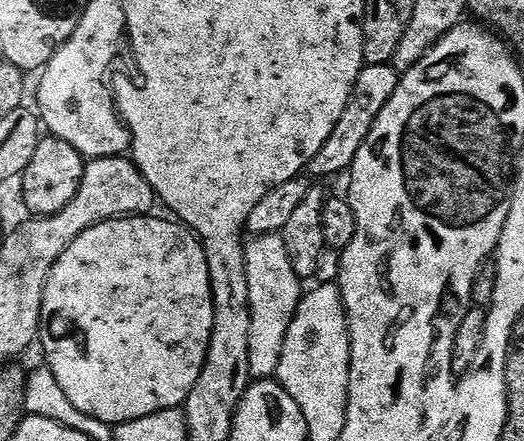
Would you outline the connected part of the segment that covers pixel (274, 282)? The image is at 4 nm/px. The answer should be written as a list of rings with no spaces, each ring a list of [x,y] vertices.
[[[265,232],[257,234],[246,245],[243,262],[248,273],[248,295],[252,305],[250,332],[248,333],[248,365],[275,368],[282,356],[282,344],[292,323],[292,317],[300,303],[302,279],[296,273],[288,243],[283,233]]]

